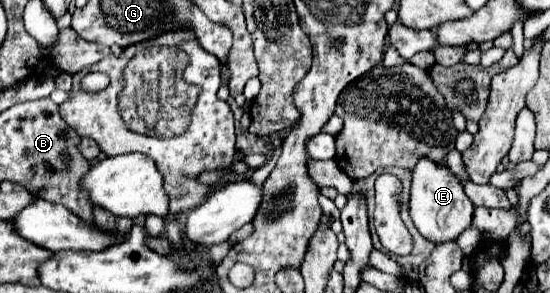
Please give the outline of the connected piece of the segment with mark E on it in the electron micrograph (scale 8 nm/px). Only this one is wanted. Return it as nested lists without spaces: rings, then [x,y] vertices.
[[[422,156],[412,168],[412,184],[410,184],[410,200],[408,212],[412,216],[418,232],[432,242],[448,242],[456,240],[462,230],[470,226],[474,206],[464,192],[464,184],[452,174],[448,166],[440,166],[438,162]]]

